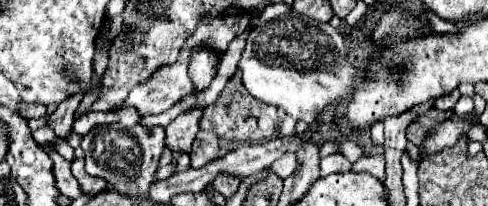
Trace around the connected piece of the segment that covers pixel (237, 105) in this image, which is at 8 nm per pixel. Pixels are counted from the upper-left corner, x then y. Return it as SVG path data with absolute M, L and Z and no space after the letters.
M237 72L227 86L223 88L223 92L219 94L219 98L207 106L203 110L203 118L201 118L201 130L211 130L215 132L219 138L229 140L229 142L249 142L249 144L257 144L261 140L269 140L277 134L279 128L279 116L277 116L277 108L257 102L243 86L241 82L241 74Z

